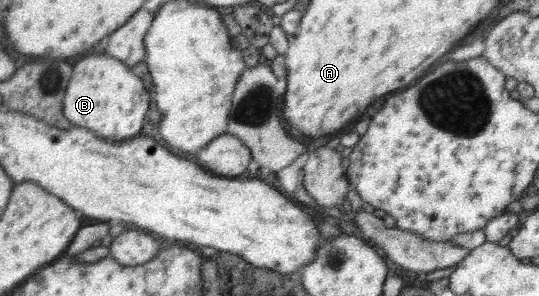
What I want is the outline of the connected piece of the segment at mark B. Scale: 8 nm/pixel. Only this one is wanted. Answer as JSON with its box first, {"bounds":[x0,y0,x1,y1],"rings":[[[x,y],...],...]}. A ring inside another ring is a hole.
{"bounds":[64,54,149,142],"rings":[[[91,54],[85,56],[72,67],[72,75],[69,80],[64,95],[64,116],[70,121],[71,125],[84,127],[94,131],[98,136],[111,140],[112,142],[120,142],[128,140],[134,135],[139,134],[145,123],[145,112],[149,109],[149,92],[145,90],[143,82],[136,77],[131,67],[125,65],[123,61],[111,57],[109,54]]]}

